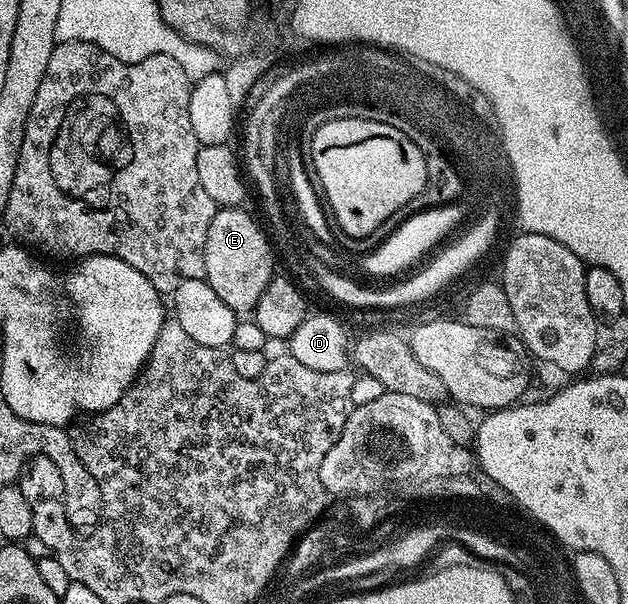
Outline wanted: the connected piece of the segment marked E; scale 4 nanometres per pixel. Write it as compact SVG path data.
M217 207L214 218L210 222L210 230L206 230L204 279L214 290L214 294L218 294L218 298L222 298L222 302L226 302L226 306L230 306L238 314L251 313L255 309L258 298L262 298L262 290L266 290L266 286L250 286L250 266L254 268L256 256L258 262L262 264L260 258L266 256L264 248L263 236L260 236L260 232L257 232L248 217L228 218L228 208Z

